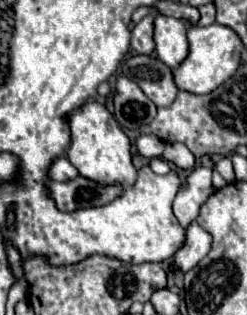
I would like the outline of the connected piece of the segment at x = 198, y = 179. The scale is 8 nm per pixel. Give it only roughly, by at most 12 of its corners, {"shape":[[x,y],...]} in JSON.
{"shape":[[194,167],[174,199],[188,227],[212,187],[212,169]]}

